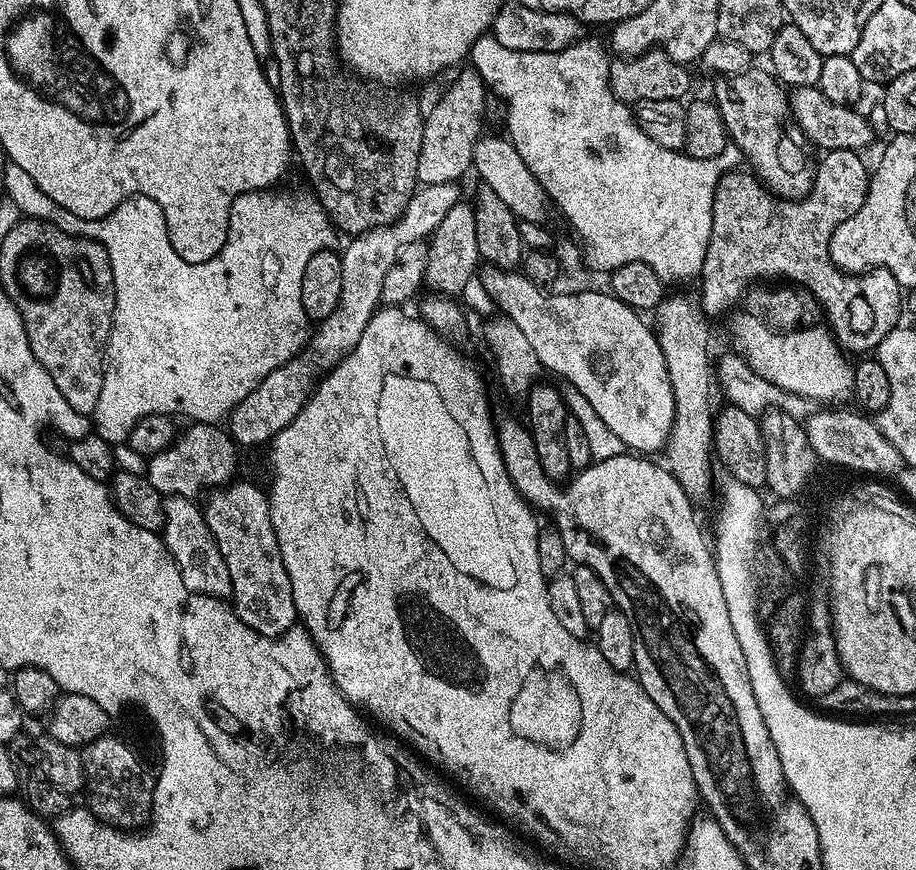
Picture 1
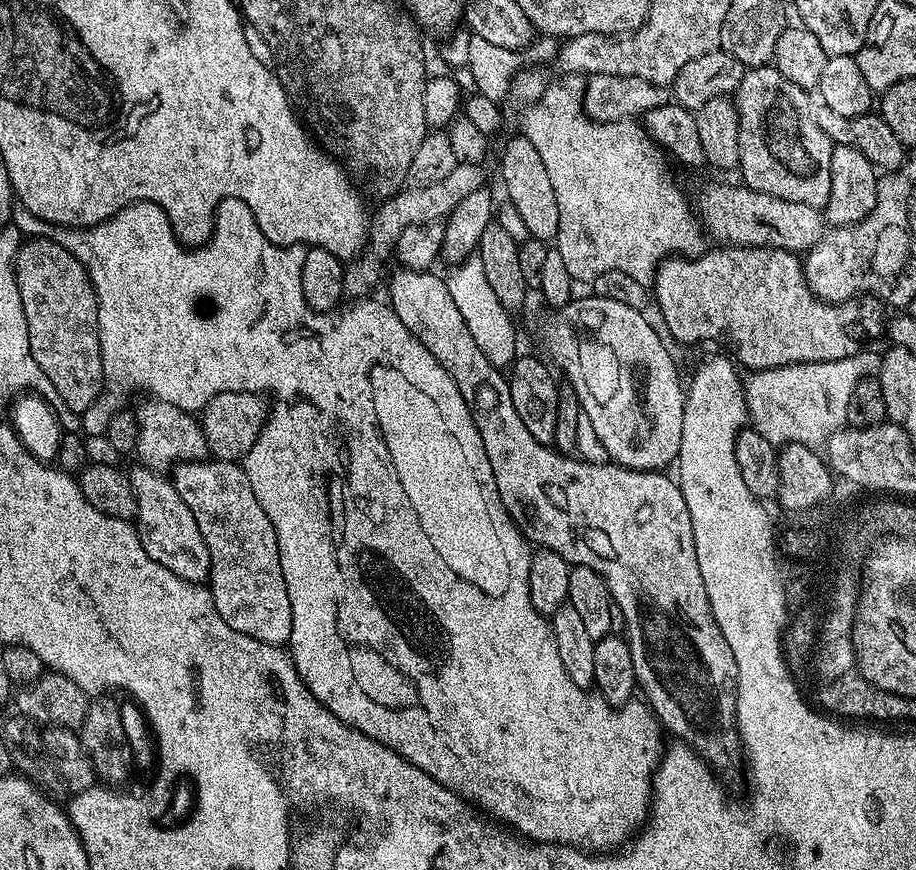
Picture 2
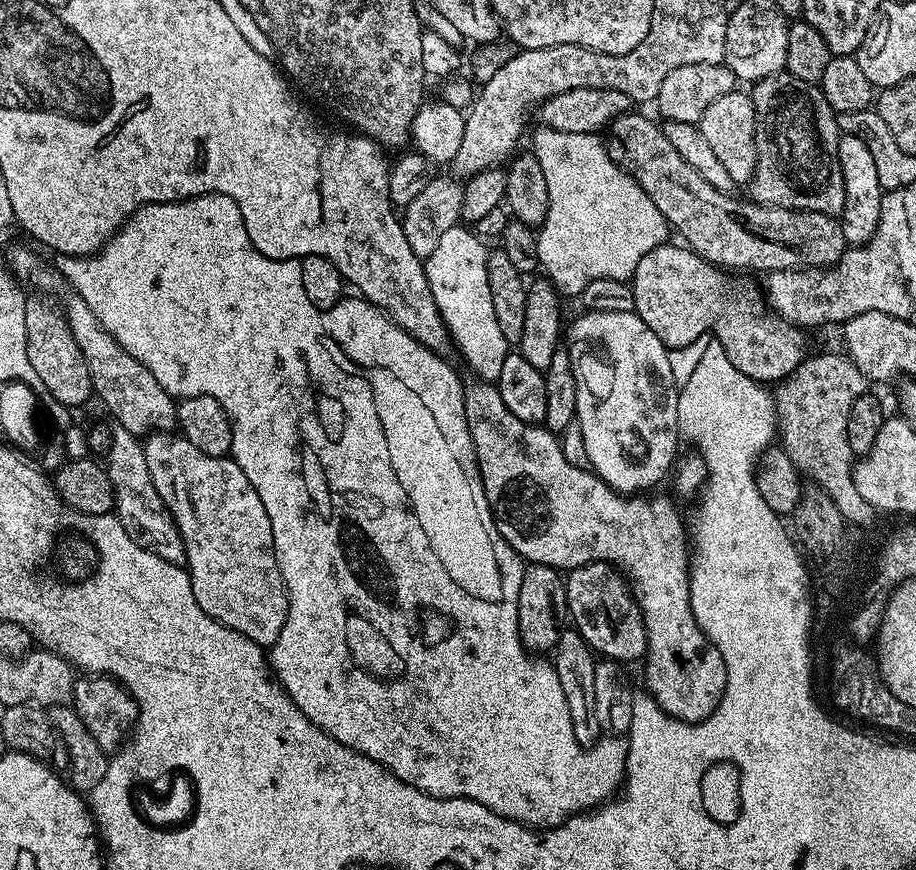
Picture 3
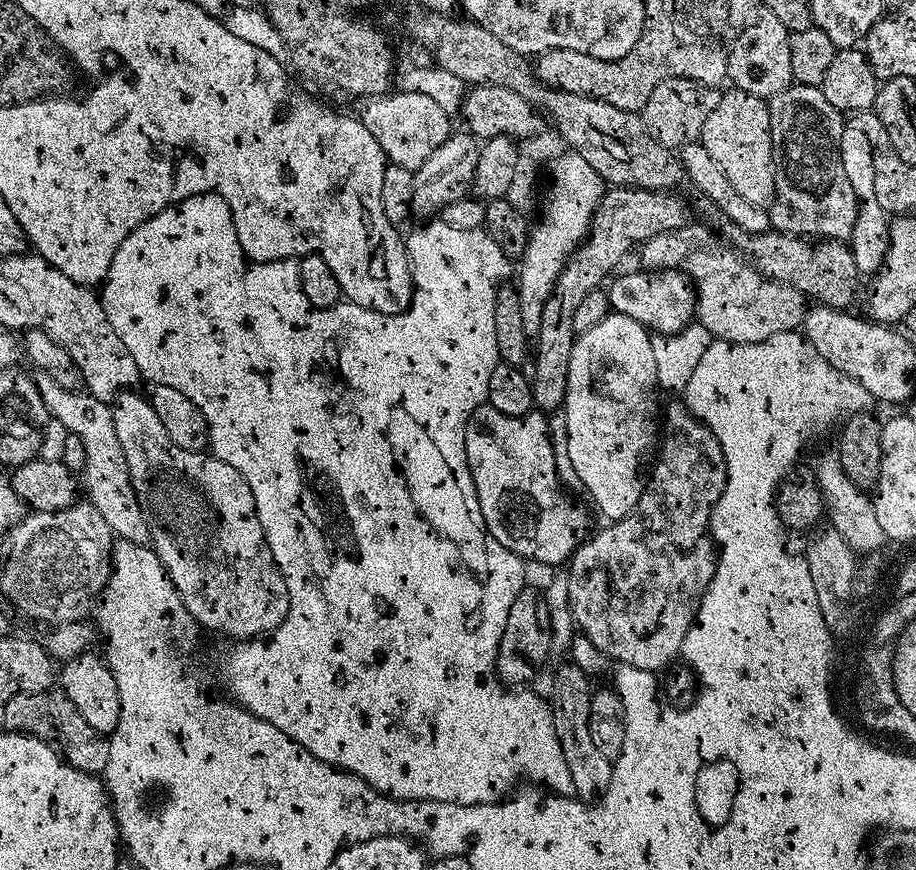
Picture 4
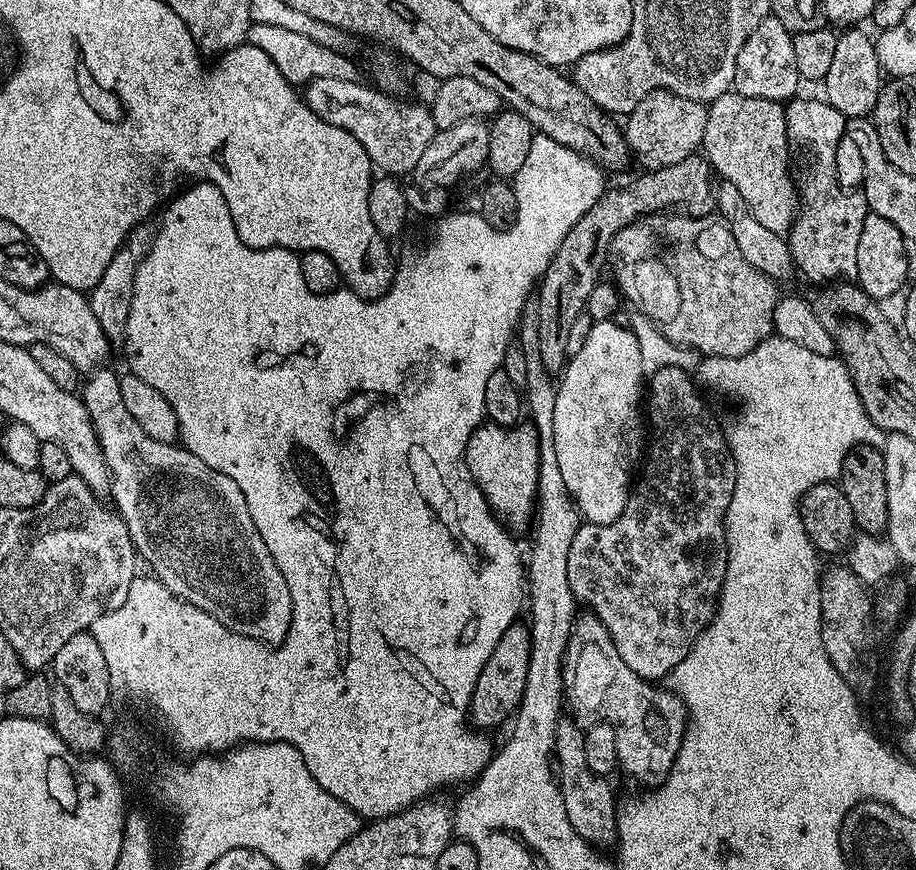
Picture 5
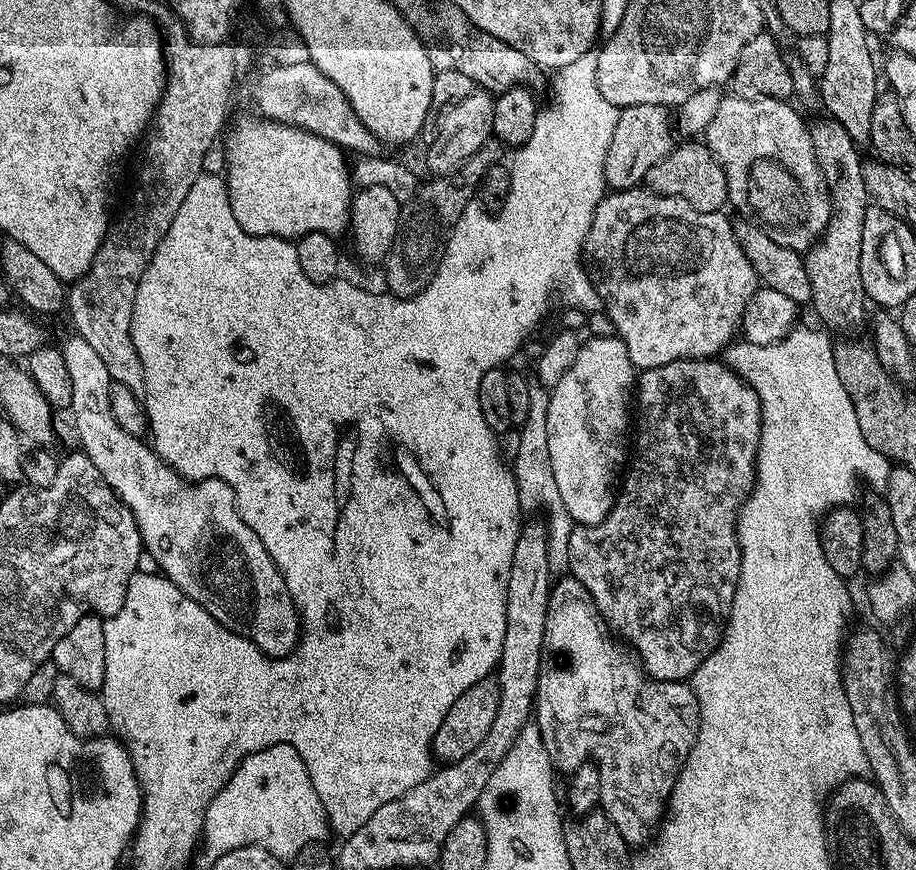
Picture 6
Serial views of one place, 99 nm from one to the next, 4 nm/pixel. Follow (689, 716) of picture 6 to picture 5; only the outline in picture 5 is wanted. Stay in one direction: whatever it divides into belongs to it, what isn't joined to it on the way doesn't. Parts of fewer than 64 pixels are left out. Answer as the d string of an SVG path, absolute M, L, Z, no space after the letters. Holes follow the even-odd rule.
M585 611L583 614L577 615L573 625L572 625L572 639L568 642L568 651L566 653L566 689L568 688L568 704L570 707L573 708L574 711L577 712L580 716L592 716L588 718L595 718L597 721L600 722L607 722L609 724L612 724L614 726L614 730L616 731L616 741L618 742L618 760L617 765L619 768L619 771L622 773L625 772L626 775L629 776L630 779L633 780L636 784L641 784L641 789L644 790L651 790L654 788L660 787L661 784L663 784L664 779L670 774L670 770L674 766L674 762L676 761L676 755L678 754L678 750L682 746L682 742L684 741L684 730L688 726L688 707L684 705L684 701L680 699L679 696L676 695L675 692L669 690L667 687L664 686L657 686L655 683L649 682L644 680L642 677L640 677L638 674L634 674L634 670L630 670L630 666L626 666L626 662L622 662L621 656L618 654L618 650L614 650L614 642L610 638L610 634L606 630L606 626L602 626L602 622L598 617L595 616L592 612Z

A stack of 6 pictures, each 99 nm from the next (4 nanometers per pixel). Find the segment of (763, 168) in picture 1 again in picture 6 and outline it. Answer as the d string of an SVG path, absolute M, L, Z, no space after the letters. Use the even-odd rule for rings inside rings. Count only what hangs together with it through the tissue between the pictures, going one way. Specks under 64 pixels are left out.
M823 118L815 125L811 125L812 141L816 151L816 161L824 169L829 177L840 176L844 172L844 201L839 201L838 207L833 211L832 220L828 224L828 229L824 232L822 239L808 249L804 256L804 265L806 274L810 274L810 290L812 291L811 311L816 311L816 316L821 320L825 329L836 332L848 332L855 324L865 323L866 312L864 316L864 304L866 297L864 287L862 286L862 222L864 221L864 212L870 207L868 191L864 185L864 174L862 171L862 159L856 151L857 145L851 140L850 134L844 129L836 119Z

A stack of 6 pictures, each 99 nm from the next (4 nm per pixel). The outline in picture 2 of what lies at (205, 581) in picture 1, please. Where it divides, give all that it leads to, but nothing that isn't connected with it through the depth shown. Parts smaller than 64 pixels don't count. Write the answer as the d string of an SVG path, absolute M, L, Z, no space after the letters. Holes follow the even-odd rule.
M136 466L136 469L128 472L128 481L136 499L134 527L139 532L142 546L150 554L150 558L166 566L166 570L178 574L178 578L192 584L207 581L212 574L210 550L206 550L202 530L198 530L198 522L194 522L190 506L182 502L182 494L178 494L171 479L155 468Z

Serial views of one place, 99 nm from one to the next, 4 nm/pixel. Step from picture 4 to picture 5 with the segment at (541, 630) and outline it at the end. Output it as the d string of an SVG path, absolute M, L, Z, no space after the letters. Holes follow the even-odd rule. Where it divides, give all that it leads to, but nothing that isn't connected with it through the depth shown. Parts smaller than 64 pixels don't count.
M514 622L505 632L501 632L497 635L496 642L492 646L490 658L486 662L486 666L482 666L482 674L478 674L478 682L472 687L472 701L466 713L467 719L471 721L477 729L488 730L484 728L498 727L507 716L509 719L509 717L515 713L516 709L525 703L524 691L528 688L528 667L531 666L532 661L534 661L532 634L525 625L523 628L520 622Z

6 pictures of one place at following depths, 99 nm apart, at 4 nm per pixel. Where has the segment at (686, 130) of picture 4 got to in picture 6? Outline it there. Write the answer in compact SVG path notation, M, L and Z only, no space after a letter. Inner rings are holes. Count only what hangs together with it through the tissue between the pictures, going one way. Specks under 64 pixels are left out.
M639 104L619 109L618 126L604 159L604 182L609 189L635 188L643 181L654 162L662 162L674 147L674 120L662 104Z

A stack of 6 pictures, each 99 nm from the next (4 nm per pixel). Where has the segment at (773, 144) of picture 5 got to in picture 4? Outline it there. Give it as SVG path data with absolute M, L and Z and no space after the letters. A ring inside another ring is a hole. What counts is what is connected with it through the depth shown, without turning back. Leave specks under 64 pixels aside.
M732 88L721 95L718 106L706 118L699 141L714 157L722 174L730 178L734 190L754 206L767 209L776 198L776 163L772 153L770 134L770 110L763 96L746 94L740 88Z

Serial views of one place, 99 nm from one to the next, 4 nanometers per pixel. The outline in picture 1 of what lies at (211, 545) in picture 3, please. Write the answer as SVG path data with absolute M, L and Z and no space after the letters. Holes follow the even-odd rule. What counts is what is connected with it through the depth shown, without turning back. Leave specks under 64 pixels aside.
M237 479L219 488L211 489L203 501L204 521L210 526L210 534L214 534L214 542L218 542L218 550L222 550L222 558L226 561L226 570L230 570L230 586L232 595L230 607L250 630L263 636L280 636L294 627L298 613L294 606L294 594L290 586L290 574L286 574L286 566L282 562L282 554L278 550L278 538L274 534L274 526L268 513L268 494L263 487L251 484L248 480Z

